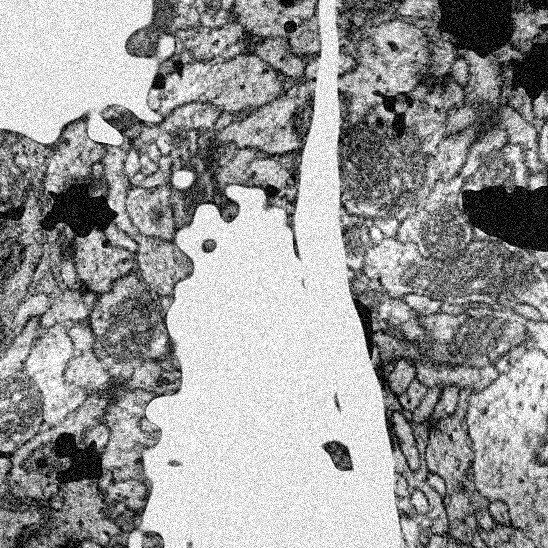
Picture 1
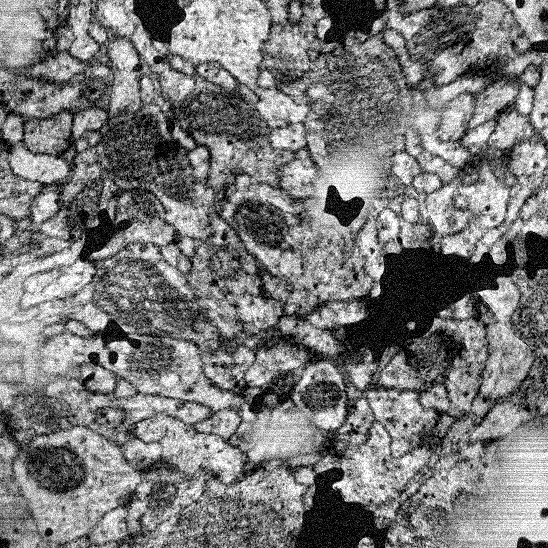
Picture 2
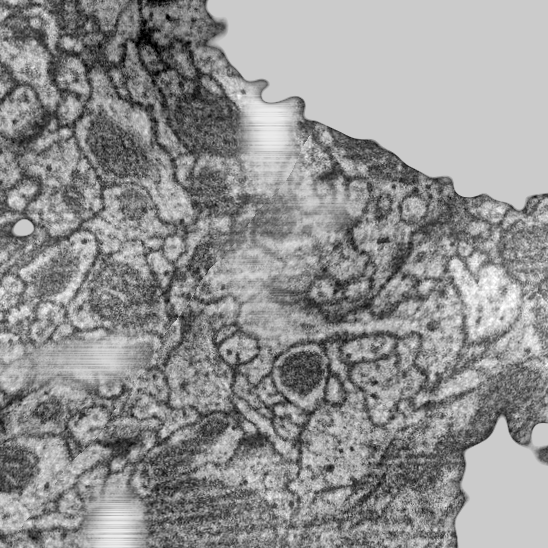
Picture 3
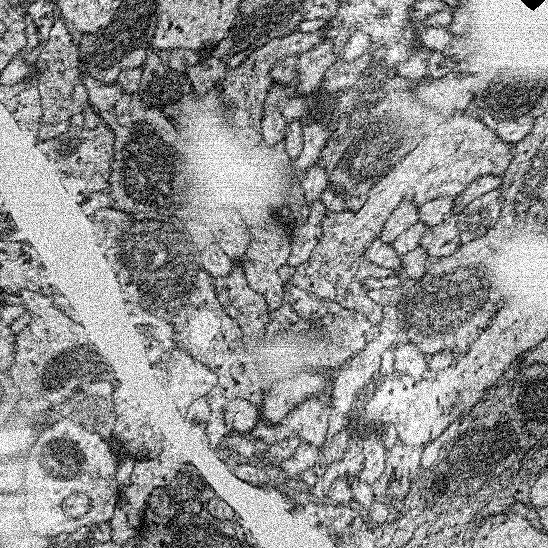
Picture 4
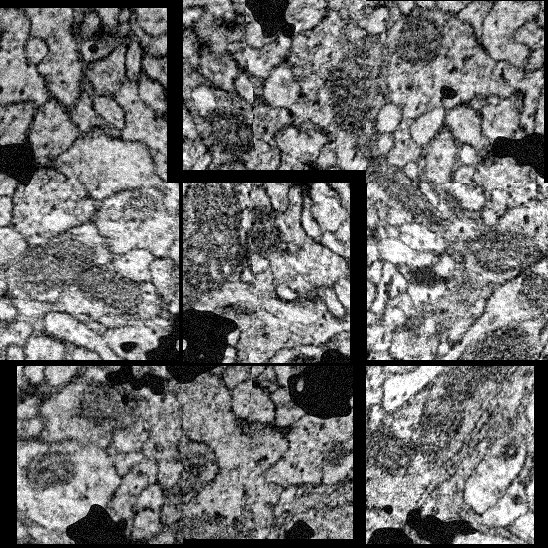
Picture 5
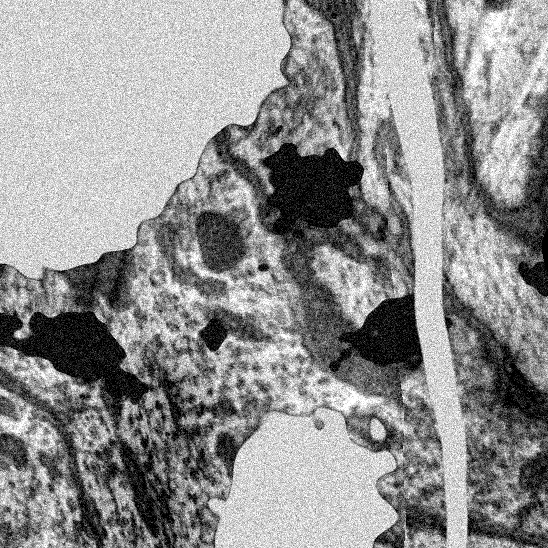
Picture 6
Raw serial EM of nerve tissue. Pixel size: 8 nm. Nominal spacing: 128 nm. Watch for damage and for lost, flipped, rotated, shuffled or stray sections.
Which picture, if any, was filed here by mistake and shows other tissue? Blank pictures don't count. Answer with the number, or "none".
6

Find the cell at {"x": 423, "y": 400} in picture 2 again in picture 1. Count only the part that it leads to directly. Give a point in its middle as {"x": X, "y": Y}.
{"x": 73, "y": 305}

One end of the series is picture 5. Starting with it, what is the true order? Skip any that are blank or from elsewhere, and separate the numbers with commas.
5, 3, 2, 1, 4

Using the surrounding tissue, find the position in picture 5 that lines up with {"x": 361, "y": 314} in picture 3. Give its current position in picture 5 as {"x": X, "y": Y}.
{"x": 372, "y": 307}

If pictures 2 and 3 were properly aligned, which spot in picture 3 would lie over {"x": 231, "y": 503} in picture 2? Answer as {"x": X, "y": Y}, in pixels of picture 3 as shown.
{"x": 223, "y": 487}

